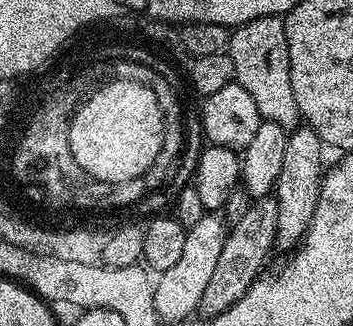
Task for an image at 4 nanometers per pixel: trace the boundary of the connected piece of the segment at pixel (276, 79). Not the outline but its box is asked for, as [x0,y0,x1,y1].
[228,16,300,131]

